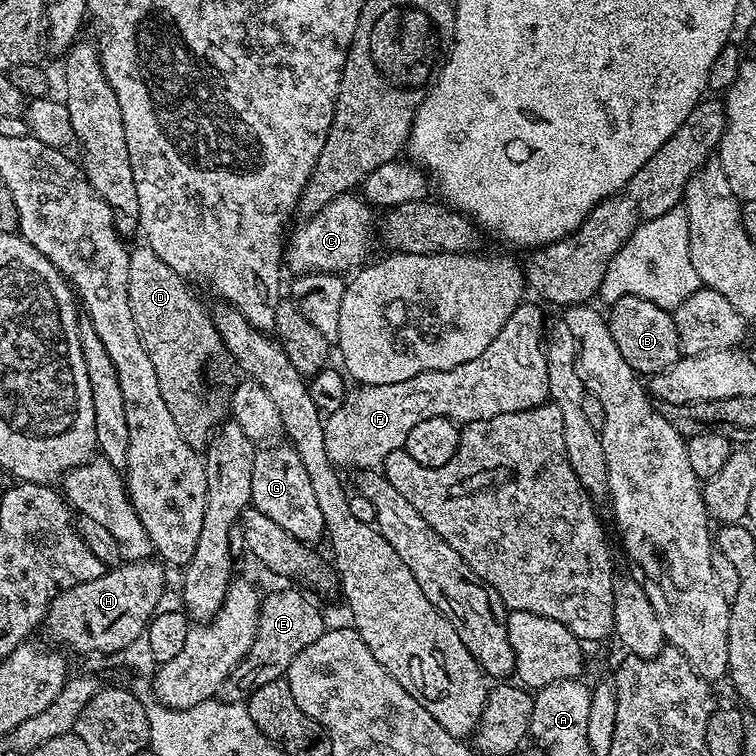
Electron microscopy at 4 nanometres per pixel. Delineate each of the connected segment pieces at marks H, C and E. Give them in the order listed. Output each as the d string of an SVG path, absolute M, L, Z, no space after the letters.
M149 558L121 563L105 570L94 582L75 584L59 592L44 615L43 627L69 653L98 651L118 654L147 629L147 623L159 609L166 576L159 561Z
M355 191L342 194L334 198L334 202L326 202L320 212L315 212L313 216L307 217L303 221L304 225L292 236L292 241L287 241L286 251L283 253L282 260L292 274L307 274L309 272L334 272L337 274L347 273L347 268L356 270L369 259L368 251L374 244L374 208L360 194Z
M280 590L261 599L254 642L236 669L224 679L222 696L228 702L247 701L248 695L266 682L281 679L301 650L316 642L327 631L327 623L317 606L296 590Z

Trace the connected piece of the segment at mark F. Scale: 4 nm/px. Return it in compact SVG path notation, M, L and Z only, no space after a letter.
M521 302L517 304L514 314L510 314L506 326L498 330L498 338L494 338L494 342L490 342L490 346L486 346L478 358L470 358L470 362L462 362L462 366L454 366L450 370L423 372L414 378L406 378L406 382L365 384L349 391L344 405L327 413L324 421L326 454L330 454L336 466L345 464L351 470L376 470L383 465L386 454L404 447L406 434L425 418L441 416L463 426L475 420L494 418L498 414L514 414L527 408L537 408L548 400L545 341L542 339L545 328L543 314L534 305Z

